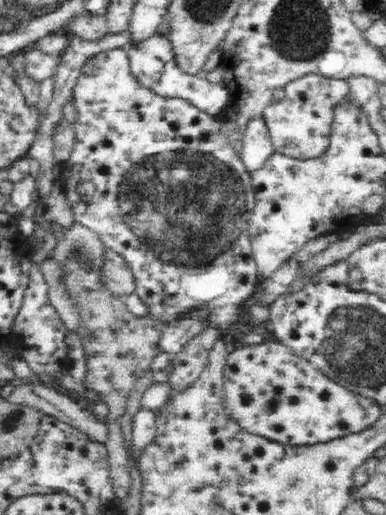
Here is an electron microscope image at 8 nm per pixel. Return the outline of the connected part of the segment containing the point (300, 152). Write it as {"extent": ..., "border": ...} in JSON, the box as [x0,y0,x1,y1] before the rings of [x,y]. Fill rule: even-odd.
{"extent":[261,74,350,159],"border":[[[306,74],[300,79],[292,80],[284,90],[285,97],[269,104],[262,111],[261,117],[267,126],[275,152],[296,159],[315,159],[323,155],[328,144],[332,107],[340,100],[350,97],[347,81]]]}

